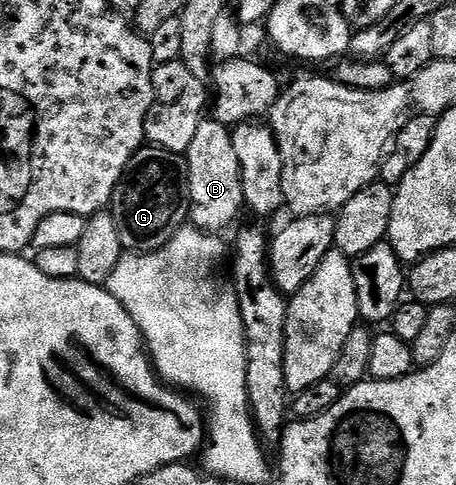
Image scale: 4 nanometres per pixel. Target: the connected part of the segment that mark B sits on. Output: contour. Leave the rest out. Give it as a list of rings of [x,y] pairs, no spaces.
[[[203,119],[194,132],[193,141],[189,144],[185,154],[187,158],[187,186],[189,187],[189,195],[191,196],[191,212],[189,221],[194,228],[203,230],[204,233],[222,234],[222,229],[227,229],[239,217],[239,212],[244,212],[243,192],[241,191],[241,163],[237,163],[237,151],[233,151],[233,139],[231,138],[231,129],[222,125],[220,121],[214,119]]]

